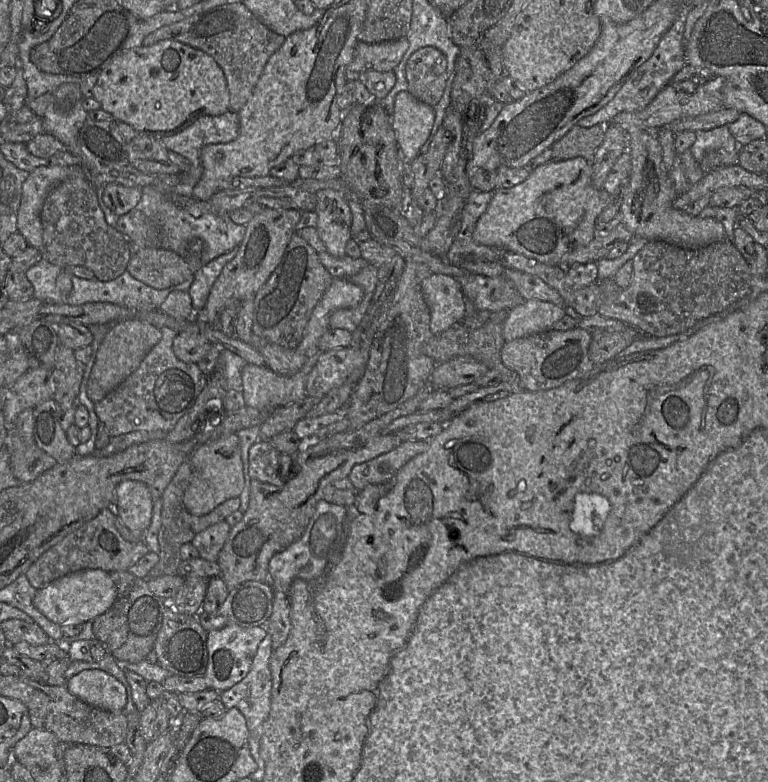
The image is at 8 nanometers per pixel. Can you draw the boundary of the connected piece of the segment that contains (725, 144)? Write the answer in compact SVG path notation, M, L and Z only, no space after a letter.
M726 125L710 130L695 131L695 134L695 142L689 150L698 163L701 163L705 155L712 151L724 150L740 153L740 145Z

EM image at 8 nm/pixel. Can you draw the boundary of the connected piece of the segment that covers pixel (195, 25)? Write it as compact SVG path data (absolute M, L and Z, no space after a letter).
M230 3L194 14L150 33L142 45L162 40L187 44L210 55L223 70L230 95L229 110L238 113L252 95L269 58L282 46L285 37L262 24L243 3Z

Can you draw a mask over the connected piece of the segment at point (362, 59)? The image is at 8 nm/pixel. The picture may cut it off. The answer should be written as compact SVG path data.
M406 36L376 44L359 41L353 59L347 66L347 73L358 75L366 71L393 71L408 48L409 41Z

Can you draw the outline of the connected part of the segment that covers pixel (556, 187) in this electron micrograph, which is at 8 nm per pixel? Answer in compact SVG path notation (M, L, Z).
M585 158L549 161L536 167L523 182L493 191L486 211L476 223L473 239L548 265L560 265L567 252L592 241L596 218L611 202L612 195L593 186L592 167Z

